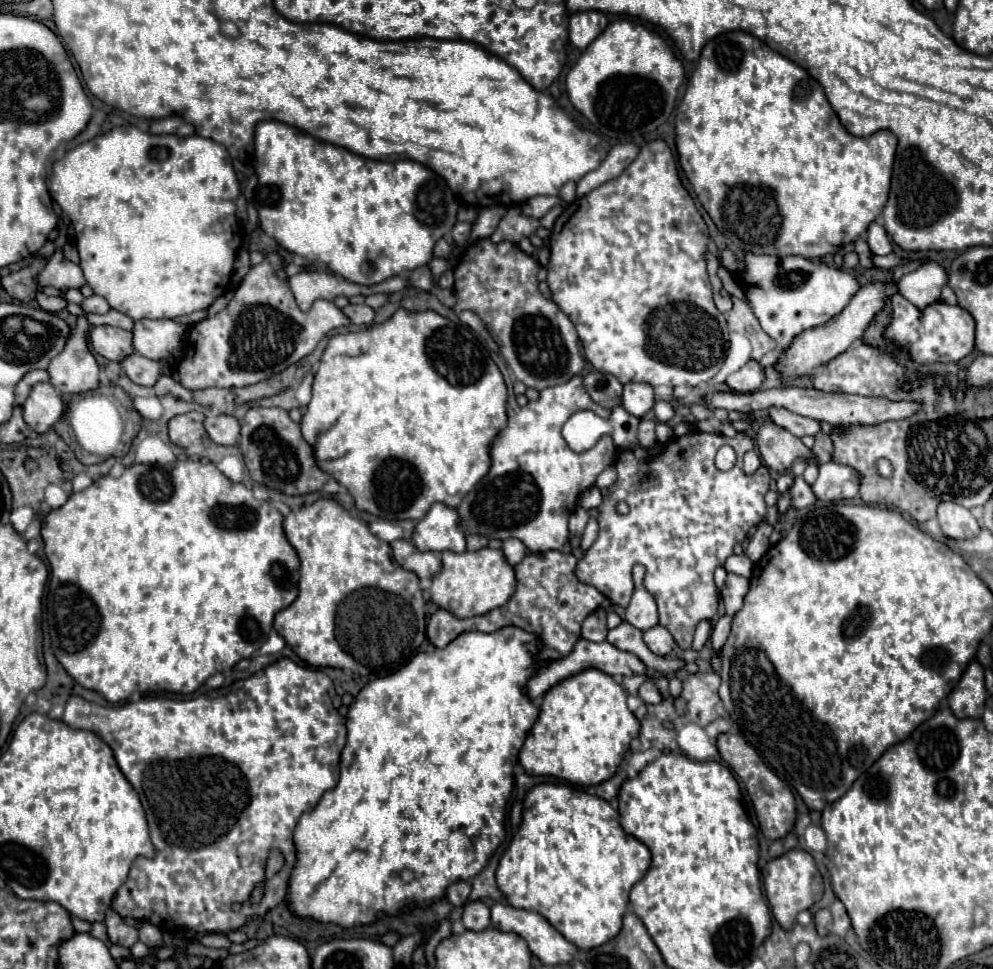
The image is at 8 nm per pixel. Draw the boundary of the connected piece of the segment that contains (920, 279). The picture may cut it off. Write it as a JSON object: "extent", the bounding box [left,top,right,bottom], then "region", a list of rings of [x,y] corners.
{"extent":[897,261,947,307],"region":[[[927,261],[917,271],[903,277],[897,285],[899,293],[913,305],[927,307],[941,297],[941,289],[947,285],[947,273],[937,261]]]}

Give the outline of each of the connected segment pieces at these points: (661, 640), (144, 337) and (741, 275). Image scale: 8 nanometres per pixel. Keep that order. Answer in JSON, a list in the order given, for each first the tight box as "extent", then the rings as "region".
[{"extent":[643,625,675,657],"region":[[[655,625],[649,631],[645,631],[643,633],[643,641],[647,643],[647,647],[655,655],[661,655],[661,657],[669,655],[671,649],[673,649],[673,645],[675,645],[673,635],[669,635],[669,631],[665,631],[665,627],[661,627],[661,625]]]},{"extent":[133,319,187,363],"region":[[[143,319],[133,325],[133,349],[149,359],[167,359],[169,363],[181,357],[187,325],[173,319]]]},{"extent":[719,247,859,347],"region":[[[727,247],[719,255],[721,265],[731,271],[745,291],[745,299],[759,319],[763,331],[773,337],[781,347],[787,347],[795,335],[805,329],[823,325],[833,315],[843,311],[849,299],[857,293],[859,283],[851,273],[829,267],[825,263],[813,263],[803,257],[781,257],[781,279],[779,279],[779,257],[747,253],[743,261]]]}]

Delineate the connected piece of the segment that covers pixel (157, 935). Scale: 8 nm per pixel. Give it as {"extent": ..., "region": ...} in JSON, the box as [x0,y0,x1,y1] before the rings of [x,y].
{"extent":[139,921,163,947],"region":[[[145,921],[143,923],[143,927],[139,929],[139,939],[145,943],[145,945],[149,945],[149,947],[153,947],[153,945],[163,945],[161,943],[161,929],[157,927],[157,925],[153,925],[153,923],[149,923],[149,921]]]}

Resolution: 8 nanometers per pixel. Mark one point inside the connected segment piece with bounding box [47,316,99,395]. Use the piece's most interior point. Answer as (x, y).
(74, 371)

